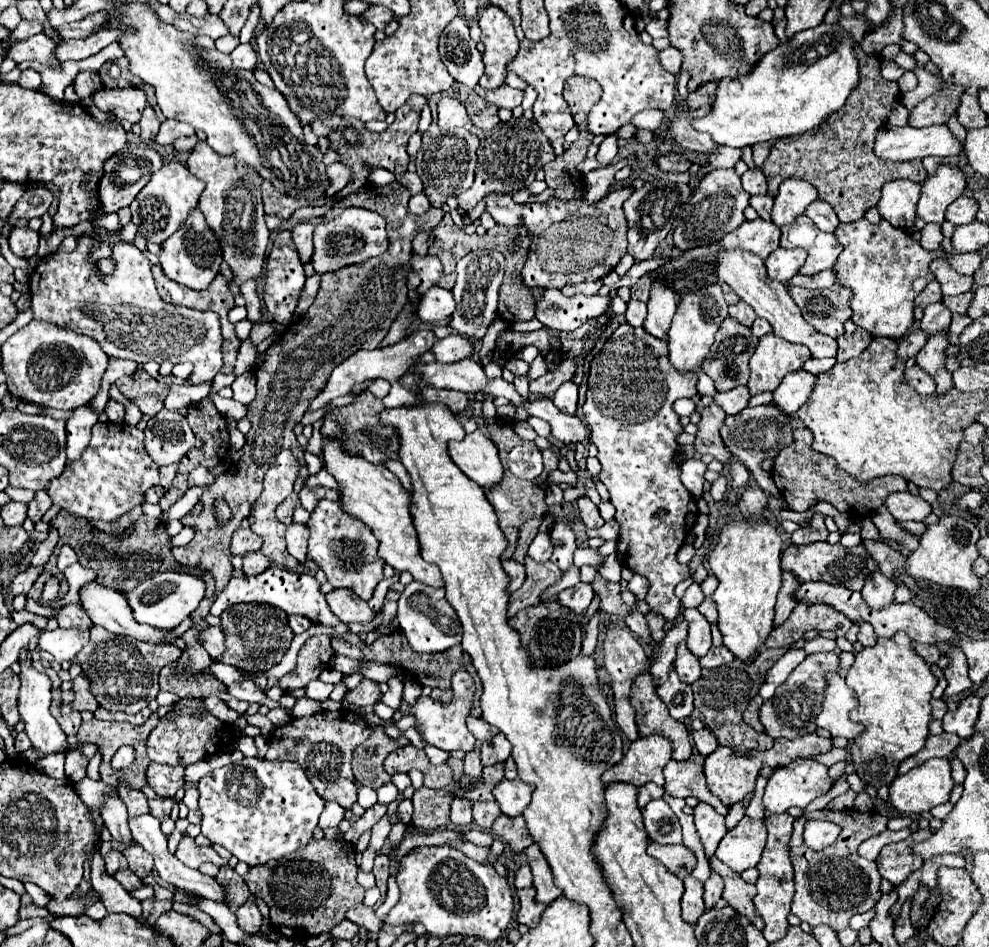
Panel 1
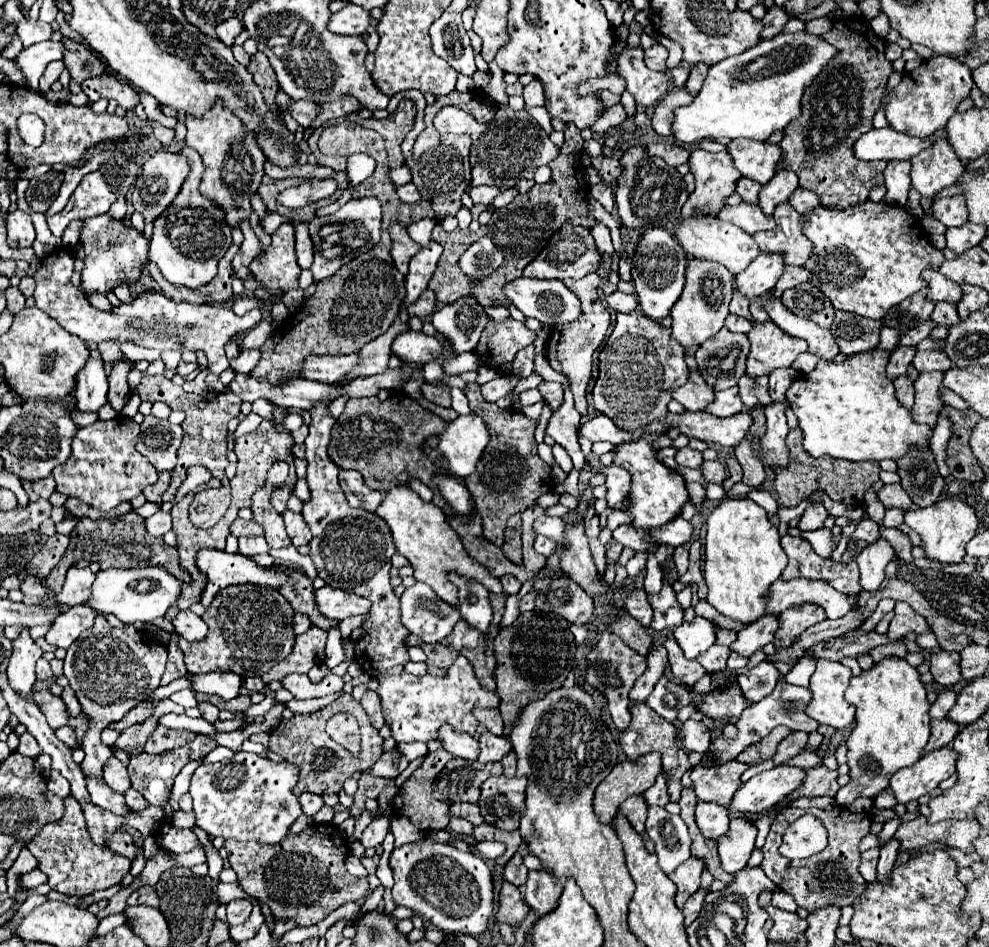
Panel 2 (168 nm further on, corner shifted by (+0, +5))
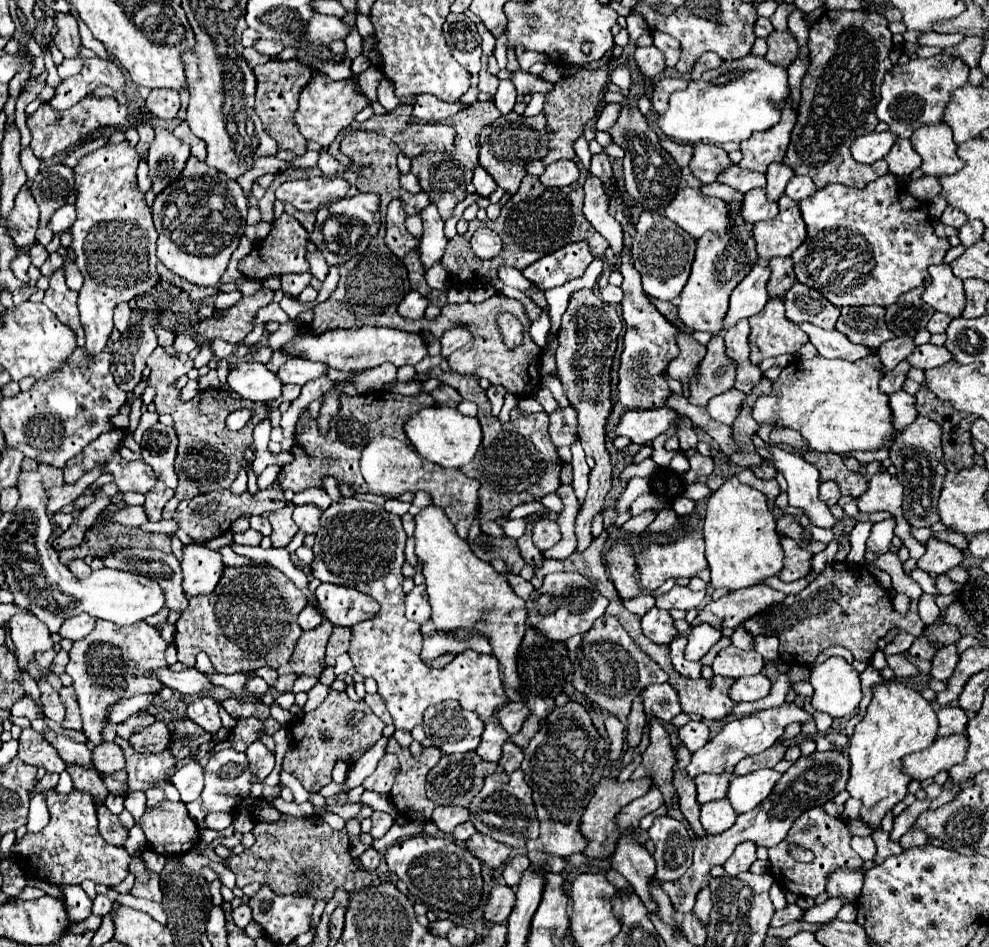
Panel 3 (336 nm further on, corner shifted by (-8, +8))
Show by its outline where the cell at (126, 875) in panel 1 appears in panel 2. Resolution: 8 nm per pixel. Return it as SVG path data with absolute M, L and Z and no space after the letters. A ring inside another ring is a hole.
M66 797L66 813L60 821L46 825L28 845L30 853L38 859L40 871L48 875L48 883L54 891L66 895L90 895L98 889L108 889L122 881L122 877L130 871L132 861L112 853L110 849L102 849L92 843L90 833L86 829L86 819L80 803L74 797Z

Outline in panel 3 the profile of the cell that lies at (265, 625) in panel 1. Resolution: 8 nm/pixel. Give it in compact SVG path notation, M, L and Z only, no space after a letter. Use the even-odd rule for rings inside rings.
M274 566L226 568L216 590L208 596L192 596L188 610L176 622L178 662L192 668L198 652L206 652L222 674L254 672L262 666L278 668L290 660L302 634L296 618L304 606L308 606L304 592Z

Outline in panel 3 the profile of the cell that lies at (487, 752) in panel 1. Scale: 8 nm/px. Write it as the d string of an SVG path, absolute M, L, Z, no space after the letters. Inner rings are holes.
M488 722L480 740L480 746L476 748L476 754L480 754L480 758L488 760L488 762L498 762L500 752L502 752L502 744L508 740L506 730L498 724L498 722Z

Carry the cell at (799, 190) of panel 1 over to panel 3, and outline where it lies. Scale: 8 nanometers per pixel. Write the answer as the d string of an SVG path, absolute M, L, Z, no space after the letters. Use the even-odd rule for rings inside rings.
M772 162L772 166L768 166L768 170L766 170L766 180L768 180L766 196L768 196L768 200L774 200L774 202L776 202L776 200L784 194L786 184L788 184L788 180L790 180L792 176L794 176L792 168L788 168L788 166L784 166L784 164Z

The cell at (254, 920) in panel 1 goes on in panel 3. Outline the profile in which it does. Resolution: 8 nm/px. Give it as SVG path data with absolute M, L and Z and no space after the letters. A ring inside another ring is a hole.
M246 904L238 906L238 908L234 908L234 910L232 910L232 920L234 920L234 924L236 924L236 926L246 928L246 926L252 922L252 910L250 910Z

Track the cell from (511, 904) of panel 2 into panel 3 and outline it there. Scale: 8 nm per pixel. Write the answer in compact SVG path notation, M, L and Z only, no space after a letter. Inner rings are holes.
M496 886L492 892L490 892L490 898L484 906L484 920L490 920L490 922L506 922L508 920L508 914L514 906L514 892L510 886Z

